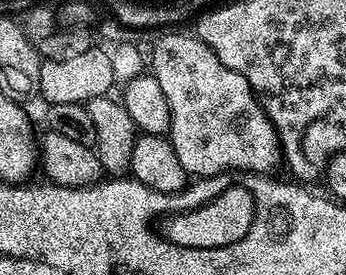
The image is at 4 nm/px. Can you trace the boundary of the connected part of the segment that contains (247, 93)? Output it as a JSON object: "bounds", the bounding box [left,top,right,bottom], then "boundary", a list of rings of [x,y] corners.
{"bounds":[150,32,281,180],"boundary":[[[192,32],[164,34],[153,41],[153,48],[154,62],[150,73],[162,87],[166,104],[170,104],[170,128],[166,136],[172,141],[174,152],[188,175],[196,180],[210,180],[229,172],[271,175],[275,171],[272,169],[281,165],[280,137],[276,135],[274,124],[260,106],[246,76],[226,68],[226,64],[214,56],[212,49]]]}

